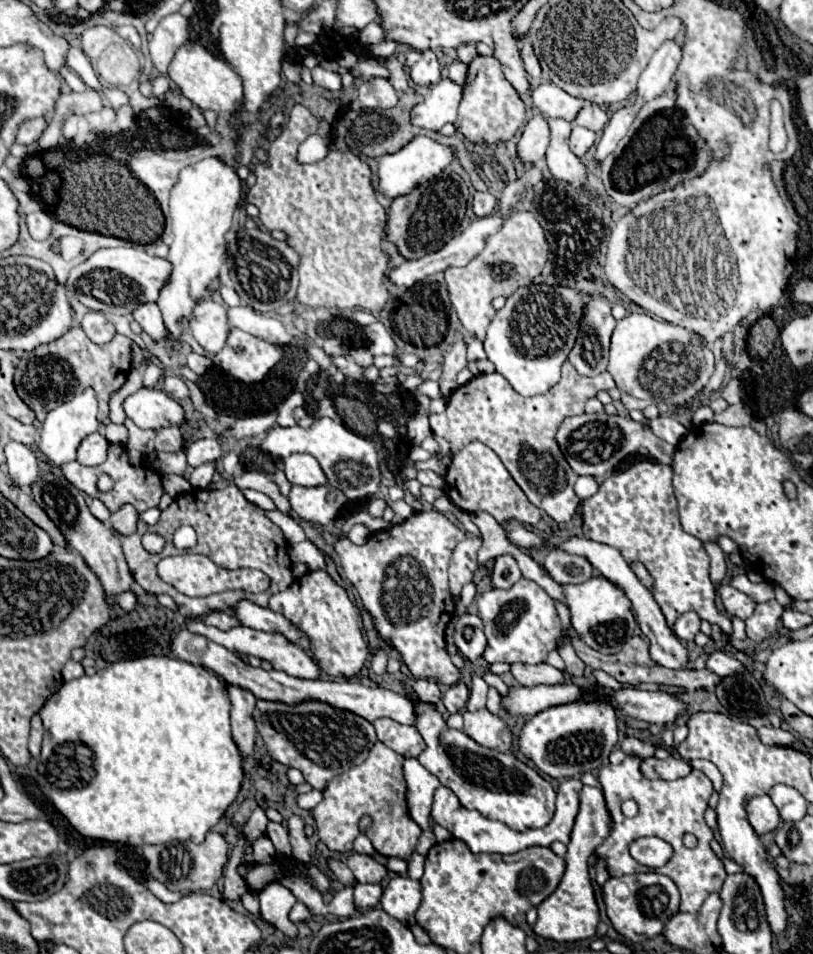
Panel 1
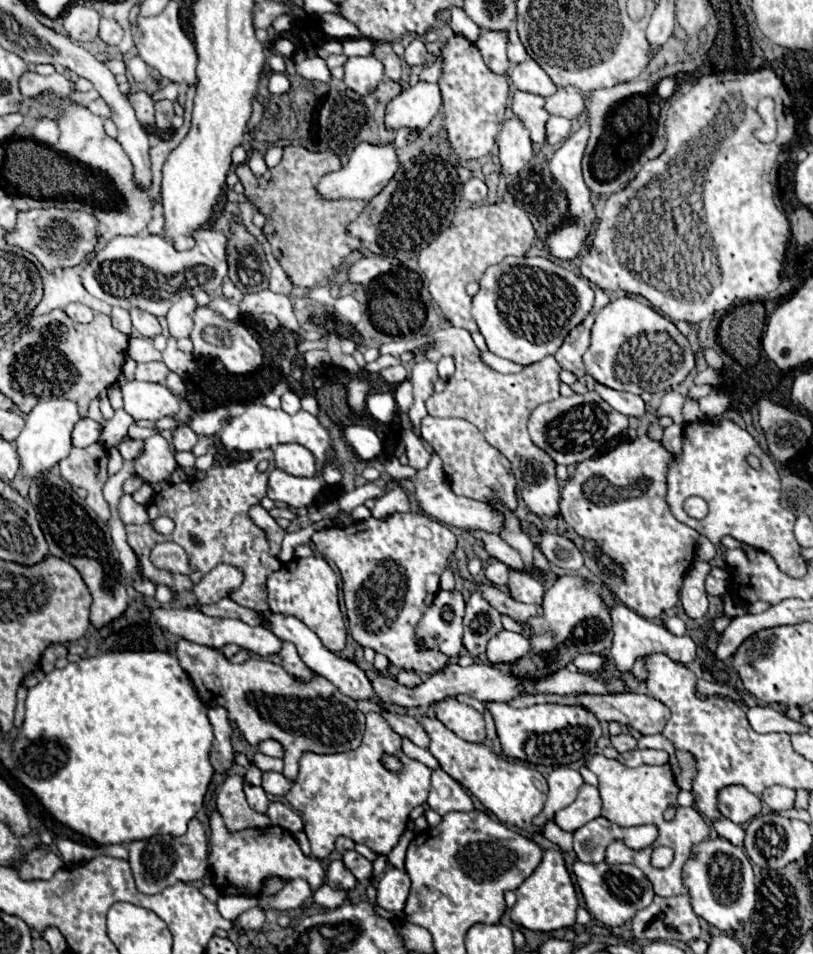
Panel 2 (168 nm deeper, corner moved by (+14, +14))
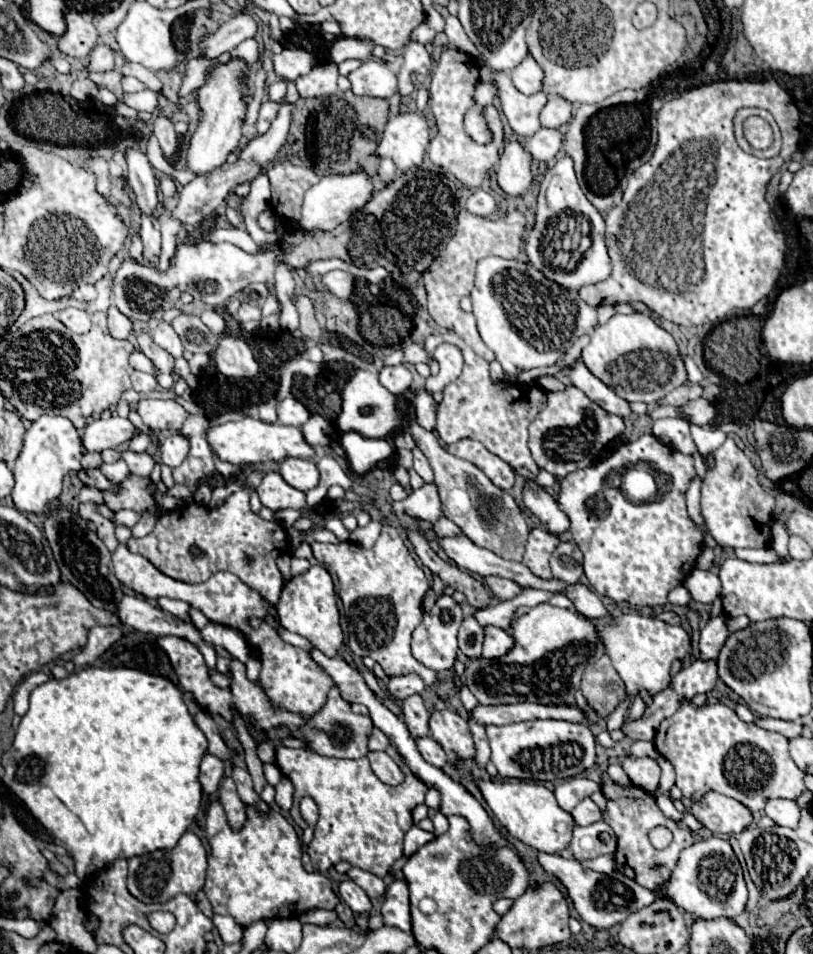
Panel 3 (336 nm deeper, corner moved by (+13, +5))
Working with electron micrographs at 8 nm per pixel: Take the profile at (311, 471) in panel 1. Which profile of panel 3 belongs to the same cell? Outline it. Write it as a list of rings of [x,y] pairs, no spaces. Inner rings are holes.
[[[286,457],[280,463],[280,475],[284,481],[300,491],[314,489],[318,485],[318,469],[316,463],[310,459],[300,459],[300,457]]]

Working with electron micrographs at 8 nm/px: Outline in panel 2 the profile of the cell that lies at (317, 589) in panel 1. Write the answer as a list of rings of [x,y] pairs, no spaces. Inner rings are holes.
[[[319,556],[293,558],[267,580],[267,602],[271,612],[281,612],[285,616],[299,618],[307,628],[311,628],[319,636],[323,646],[331,652],[341,652],[347,640],[347,630],[339,610],[337,594],[337,576],[331,570],[331,566]]]

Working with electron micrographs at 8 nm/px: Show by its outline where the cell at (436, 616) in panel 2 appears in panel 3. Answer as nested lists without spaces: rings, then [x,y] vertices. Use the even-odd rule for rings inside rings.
[[[444,595],[436,601],[436,605],[424,615],[424,621],[414,629],[412,633],[412,655],[414,659],[418,659],[424,667],[436,671],[436,673],[442,673],[442,671],[452,671],[454,667],[454,661],[456,661],[456,653],[458,653],[458,627],[462,623],[464,615],[462,615],[462,609],[460,605]]]

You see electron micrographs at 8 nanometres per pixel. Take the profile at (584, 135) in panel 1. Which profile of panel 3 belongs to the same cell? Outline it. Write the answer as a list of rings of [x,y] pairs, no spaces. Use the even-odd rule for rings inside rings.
[[[542,127],[538,133],[534,133],[534,137],[526,139],[524,147],[530,151],[530,155],[536,161],[552,161],[560,147],[562,147],[562,133],[558,129],[546,129]]]

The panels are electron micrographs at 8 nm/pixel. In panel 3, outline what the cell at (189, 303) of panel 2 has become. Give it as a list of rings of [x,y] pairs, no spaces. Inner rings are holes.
[[[160,321],[158,327],[152,331],[152,337],[154,337],[154,341],[156,341],[162,349],[166,349],[172,357],[182,357],[184,345],[182,345],[178,333],[172,329],[170,323]]]

